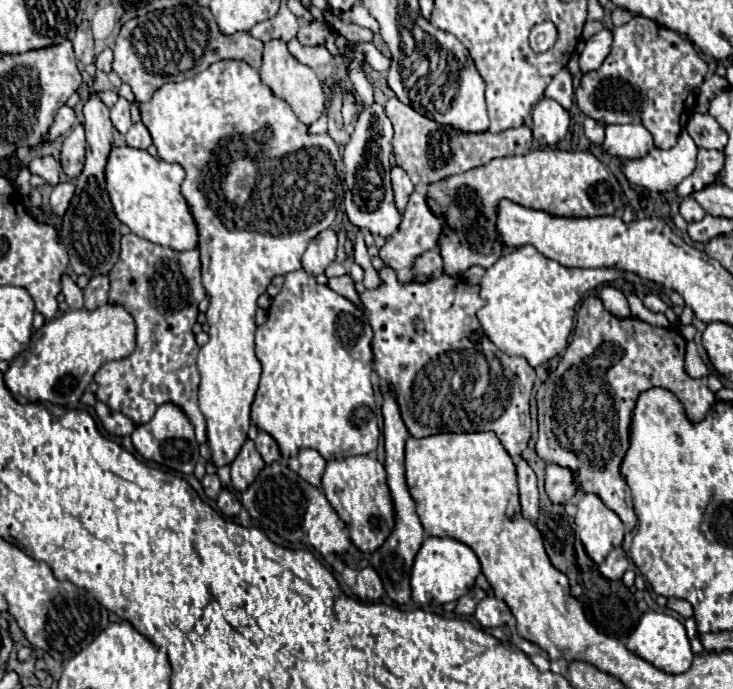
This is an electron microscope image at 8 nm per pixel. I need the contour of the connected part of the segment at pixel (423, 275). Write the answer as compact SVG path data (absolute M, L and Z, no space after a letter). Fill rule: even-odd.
M429 250L417 258L417 282L425 282L443 274L443 258L439 252Z

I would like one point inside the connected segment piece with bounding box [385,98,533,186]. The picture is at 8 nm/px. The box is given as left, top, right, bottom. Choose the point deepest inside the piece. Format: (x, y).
(429, 152)

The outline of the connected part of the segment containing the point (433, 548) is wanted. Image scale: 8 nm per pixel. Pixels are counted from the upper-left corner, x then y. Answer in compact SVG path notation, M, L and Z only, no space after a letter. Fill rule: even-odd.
M427 536L415 556L413 568L411 568L411 600L419 604L421 608L433 606L433 604L445 604L451 600L459 600L469 588L475 584L477 574L481 572L481 564L475 556L475 552L455 540L455 538L437 538Z

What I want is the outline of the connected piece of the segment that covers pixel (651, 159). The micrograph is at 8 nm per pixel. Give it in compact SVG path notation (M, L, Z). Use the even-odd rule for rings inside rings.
M687 130L681 132L679 136L679 142L669 148L669 150L659 150L659 148L653 148L647 156L643 158L635 158L635 160L623 160L621 162L621 170L623 174L627 176L627 180L631 184L637 184L637 186L643 186L647 190L653 190L653 192L671 192L675 190L675 186L687 178L693 170L695 170L695 156L697 156L697 144L693 142L693 138L689 136Z

